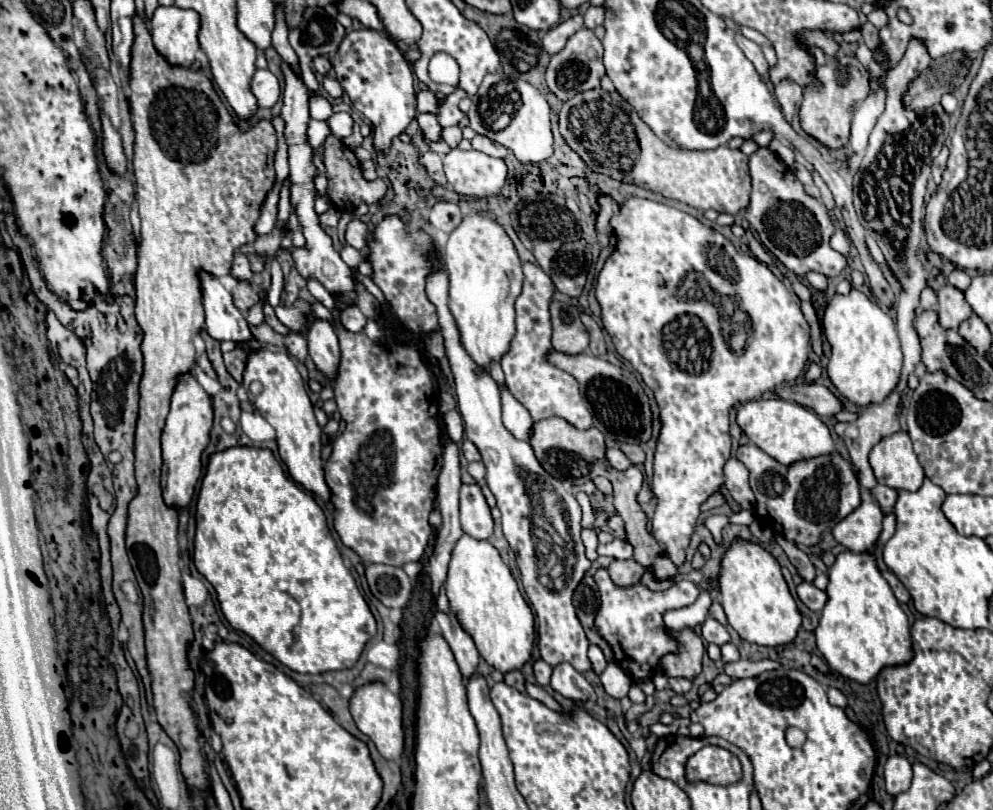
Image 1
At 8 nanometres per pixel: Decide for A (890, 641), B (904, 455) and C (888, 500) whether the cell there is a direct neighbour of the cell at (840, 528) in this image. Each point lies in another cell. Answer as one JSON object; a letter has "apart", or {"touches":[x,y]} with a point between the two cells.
{"A":{"touches":[855,551]},"B":"apart","C":{"touches":[876,502]}}

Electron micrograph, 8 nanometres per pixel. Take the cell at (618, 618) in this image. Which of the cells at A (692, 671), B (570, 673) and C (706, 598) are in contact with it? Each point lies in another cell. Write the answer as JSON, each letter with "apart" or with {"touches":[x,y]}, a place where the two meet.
{"A":{"touches":[671,653]},"B":"apart","C":{"touches":[677,609]}}

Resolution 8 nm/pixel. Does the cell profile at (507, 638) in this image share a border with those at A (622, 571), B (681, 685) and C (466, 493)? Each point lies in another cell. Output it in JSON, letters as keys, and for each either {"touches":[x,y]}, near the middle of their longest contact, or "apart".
{"A":"apart","B":"apart","C":{"touches":[476,537]}}

